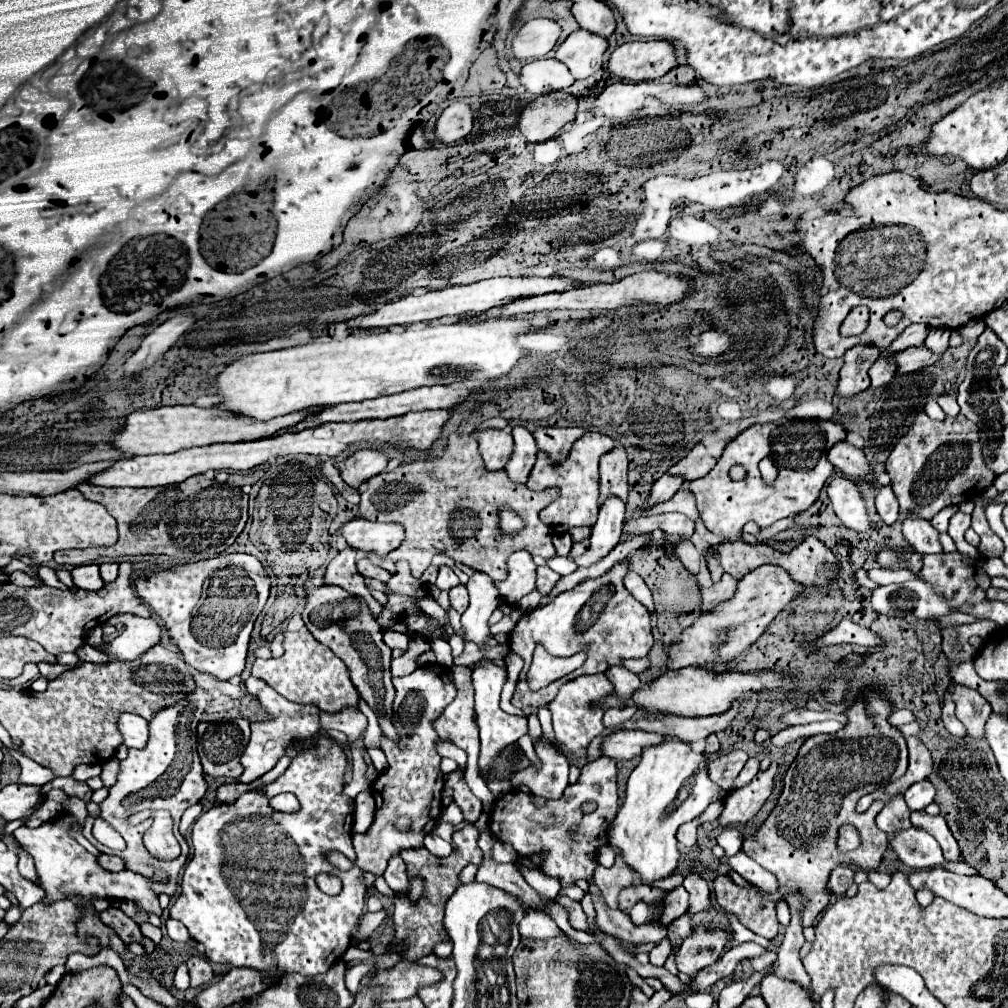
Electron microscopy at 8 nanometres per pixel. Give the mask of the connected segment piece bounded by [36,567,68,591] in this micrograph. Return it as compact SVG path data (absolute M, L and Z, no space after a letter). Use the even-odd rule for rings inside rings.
M36 567L38 574L42 581L48 586L61 589L63 591L68 590L68 588L58 579L55 571L49 567Z

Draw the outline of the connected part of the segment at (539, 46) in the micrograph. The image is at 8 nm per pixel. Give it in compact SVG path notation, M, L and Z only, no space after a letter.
M552 19L528 21L514 39L514 57L522 61L544 59L558 43L562 27Z

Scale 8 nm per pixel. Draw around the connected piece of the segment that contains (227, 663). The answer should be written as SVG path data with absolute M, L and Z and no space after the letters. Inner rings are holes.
M248 553L238 559L206 559L174 571L158 571L148 579L136 579L136 591L160 615L170 637L178 643L184 661L198 673L208 673L218 681L240 677L246 663L248 641L258 613L270 589L270 577L262 563ZM208 645L226 645L220 649Z

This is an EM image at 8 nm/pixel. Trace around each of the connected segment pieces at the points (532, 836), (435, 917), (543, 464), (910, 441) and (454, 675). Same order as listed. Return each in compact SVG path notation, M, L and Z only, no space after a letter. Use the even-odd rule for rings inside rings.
M600 757L582 767L578 781L568 785L568 789L560 801L546 801L542 807L536 807L532 803L530 795L514 793L514 791L496 799L496 803L492 807L492 815L490 815L490 831L502 843L510 843L520 857L536 855L536 853L546 855L540 869L550 877L560 877L562 887L570 887L570 885L574 885L576 879L590 877L598 865L594 853L596 853L596 849L600 849L602 845L608 843L608 829L618 813L617 789L616 761L610 757Z
M466 829L466 831L458 831L452 836L452 841L458 845L458 851L454 851L450 857L440 859L434 857L428 849L404 849L400 851L400 857L406 863L406 873L408 879L422 879L424 881L424 893L420 895L420 899L410 901L410 893L398 893L394 899L394 939L390 941L390 945L400 945L400 955L414 961L418 957L424 957L424 953L432 953L432 947L440 941L448 941L448 933L444 929L444 905L450 899L450 895L456 891L458 883L458 875L460 871L468 865L474 863L478 865L482 861L482 851L478 849L478 837L480 833L476 829Z
M586 433L572 447L568 461L560 465L549 465L546 453L538 451L536 463L527 482L527 487L533 491L541 491L557 486L560 497L540 511L540 519L548 525L550 535L562 535L572 527L592 527L598 519L598 463L600 457L614 449L614 441L602 433Z
M924 411L916 413L914 425L892 449L886 463L886 473L890 475L902 517L916 513L918 517L932 521L932 517L944 507L960 505L984 493L984 489L994 481L994 473L984 463L978 435L978 425L968 421L964 415L958 415L956 419L946 417L946 421L940 423L932 421ZM912 485L926 495L910 495Z
M453 665L450 678L457 690L452 715L440 715L432 725L440 739L452 741L456 747L464 749L470 757L470 771L466 775L476 775L476 757L480 753L480 737L474 713L474 687L468 666Z

